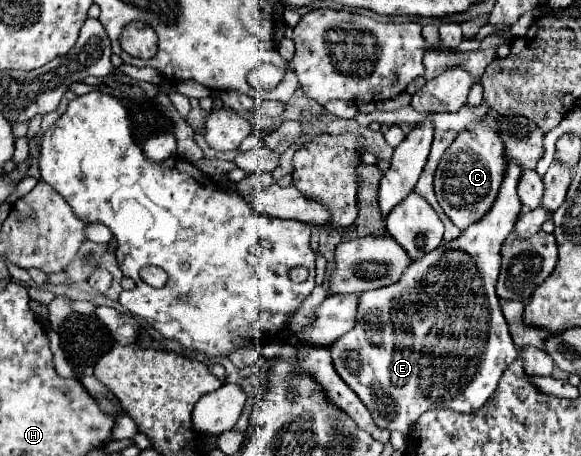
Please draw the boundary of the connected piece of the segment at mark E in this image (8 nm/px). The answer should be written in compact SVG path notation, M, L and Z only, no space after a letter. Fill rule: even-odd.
M508 163L498 199L486 217L464 229L458 239L442 243L438 249L414 261L398 283L362 293L356 327L330 345L338 375L370 409L372 419L380 429L408 435L418 417L430 409L452 409L462 415L476 413L490 399L508 365L518 357L518 349L514 347L496 295L496 281L502 263L500 247L512 231L522 207L516 195L520 175L522 167Z

